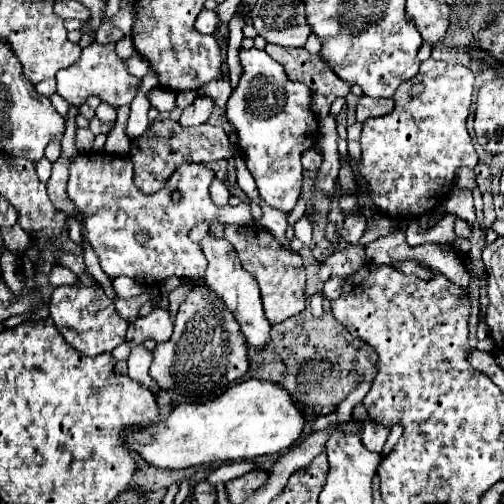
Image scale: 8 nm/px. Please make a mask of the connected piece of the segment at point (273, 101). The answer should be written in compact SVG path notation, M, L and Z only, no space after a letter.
M240 48L238 60L242 74L228 100L228 120L238 130L246 166L256 180L260 198L272 208L290 212L302 188L300 156L306 148L312 148L318 138L318 118L312 112L310 90L300 82L288 80L284 68L264 50Z

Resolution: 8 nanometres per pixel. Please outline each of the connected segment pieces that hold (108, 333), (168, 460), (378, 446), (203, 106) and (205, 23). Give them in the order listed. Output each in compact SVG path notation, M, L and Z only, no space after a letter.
M80 276L80 286L58 286L52 294L52 300L50 300L50 318L54 320L58 332L62 334L62 338L72 346L76 348L78 352L86 354L86 356L96 356L96 354L102 354L102 352L112 352L118 344L124 342L124 336L126 336L126 330L128 330L128 324L126 320L122 320L116 310L114 310L114 302L104 294L102 288L96 288L92 284L92 280L88 276Z
M250 378L204 404L176 406L166 420L134 430L126 444L140 452L148 464L174 470L208 462L238 462L264 454L278 454L288 450L302 436L304 424L306 414L298 408L290 392L280 384Z
M366 420L366 422L362 424L360 438L362 438L362 444L364 444L368 450L382 452L388 434L390 434L390 428L386 428L386 426L382 426L382 424L374 424L372 420Z
M196 98L188 108L182 110L182 116L180 116L178 122L180 122L184 128L198 126L198 124L202 124L202 122L208 120L212 108L214 108L214 104L212 104L210 98Z
M202 10L196 18L196 28L202 32L202 34L214 34L216 28L218 28L218 12L216 10Z

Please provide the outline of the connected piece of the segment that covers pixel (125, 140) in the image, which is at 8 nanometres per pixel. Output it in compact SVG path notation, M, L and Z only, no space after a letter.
M124 106L124 108L118 110L116 124L114 124L112 132L108 134L108 140L106 140L106 146L104 146L104 150L108 154L114 154L114 156L126 156L128 154L128 148L130 148L130 138L126 136L128 112L130 112L130 106Z

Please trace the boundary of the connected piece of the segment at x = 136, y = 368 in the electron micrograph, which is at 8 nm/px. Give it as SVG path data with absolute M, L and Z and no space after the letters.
M134 346L132 352L130 352L130 358L128 358L128 376L146 386L148 390L152 390L154 394L160 394L162 390L158 388L158 384L154 384L154 380L148 376L148 368L152 364L152 356L150 356L150 350L146 350L144 346Z

